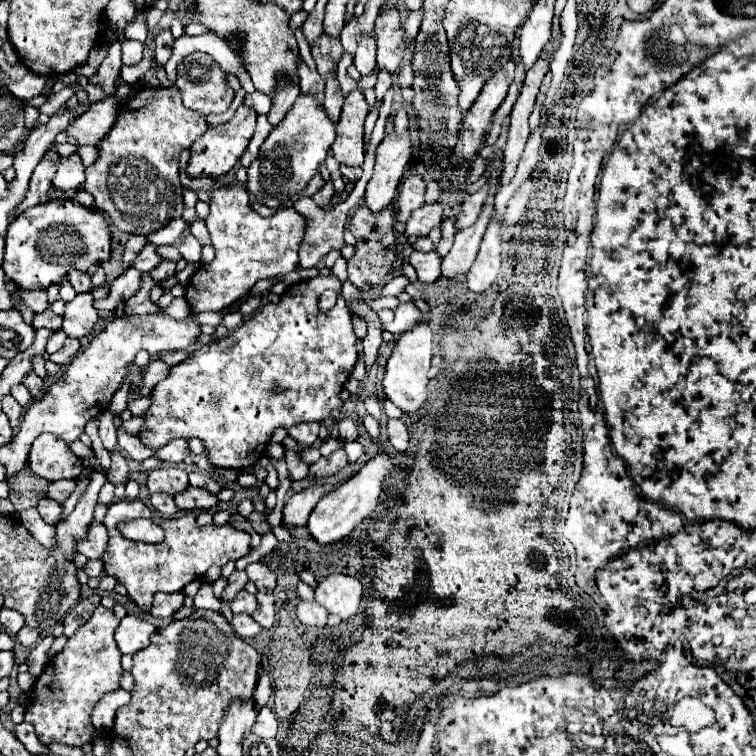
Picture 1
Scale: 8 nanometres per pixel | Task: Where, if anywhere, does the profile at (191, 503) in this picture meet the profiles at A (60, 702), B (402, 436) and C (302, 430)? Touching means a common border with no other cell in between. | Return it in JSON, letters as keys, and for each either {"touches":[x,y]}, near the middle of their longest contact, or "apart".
{"A":"apart","B":"apart","C":"apart"}

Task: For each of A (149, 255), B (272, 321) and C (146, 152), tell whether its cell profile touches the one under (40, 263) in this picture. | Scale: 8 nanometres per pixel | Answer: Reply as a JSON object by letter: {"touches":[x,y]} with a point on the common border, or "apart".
{"A":"apart","B":"apart","C":{"touches":[101,213]}}

